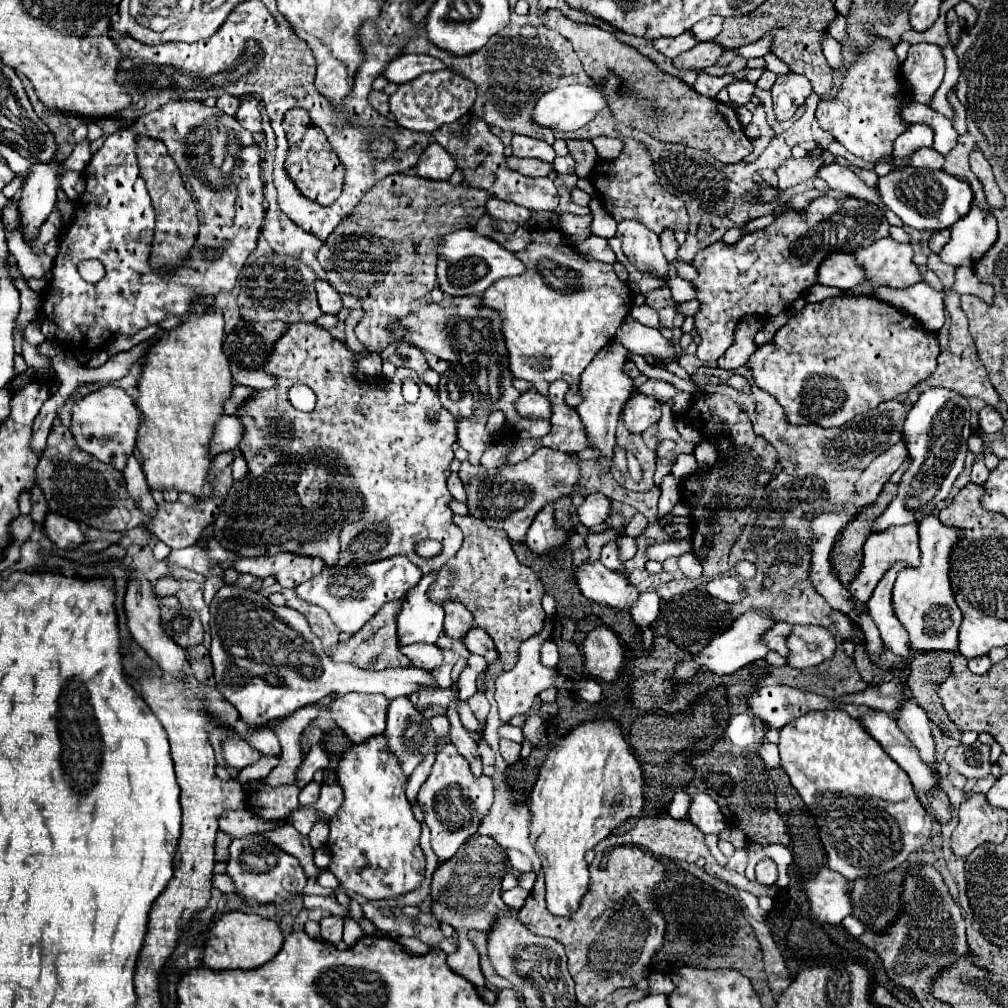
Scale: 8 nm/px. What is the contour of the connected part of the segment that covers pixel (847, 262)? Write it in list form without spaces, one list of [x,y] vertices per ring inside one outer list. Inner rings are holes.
[[[829,254],[817,270],[817,284],[833,286],[839,290],[851,290],[859,286],[865,278],[865,272],[855,266],[851,254]]]

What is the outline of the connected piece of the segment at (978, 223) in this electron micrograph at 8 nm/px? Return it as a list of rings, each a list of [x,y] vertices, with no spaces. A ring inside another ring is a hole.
[[[977,202],[971,204],[967,216],[963,216],[951,228],[951,242],[943,246],[939,258],[951,266],[975,266],[975,262],[997,240],[997,222],[991,210],[983,210]]]

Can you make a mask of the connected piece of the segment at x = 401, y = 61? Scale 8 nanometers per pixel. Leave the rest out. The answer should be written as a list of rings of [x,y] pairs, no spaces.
[[[399,54],[399,58],[393,58],[385,70],[383,76],[387,82],[403,84],[409,82],[425,72],[448,68],[439,58],[427,56],[427,54]]]

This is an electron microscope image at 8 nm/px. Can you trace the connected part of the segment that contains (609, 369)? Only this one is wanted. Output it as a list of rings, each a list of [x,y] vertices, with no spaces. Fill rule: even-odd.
[[[609,342],[607,346],[603,346],[599,356],[595,356],[593,362],[581,374],[579,390],[581,390],[583,402],[575,408],[575,412],[579,414],[583,428],[587,432],[589,448],[599,450],[599,458],[595,460],[595,468],[601,470],[601,472],[611,470],[615,466],[615,462],[613,462],[615,428],[617,428],[617,422],[619,422],[621,408],[631,398],[631,390],[633,390],[633,380],[623,372],[623,366],[627,362],[625,356],[627,356],[627,350],[619,342]]]

